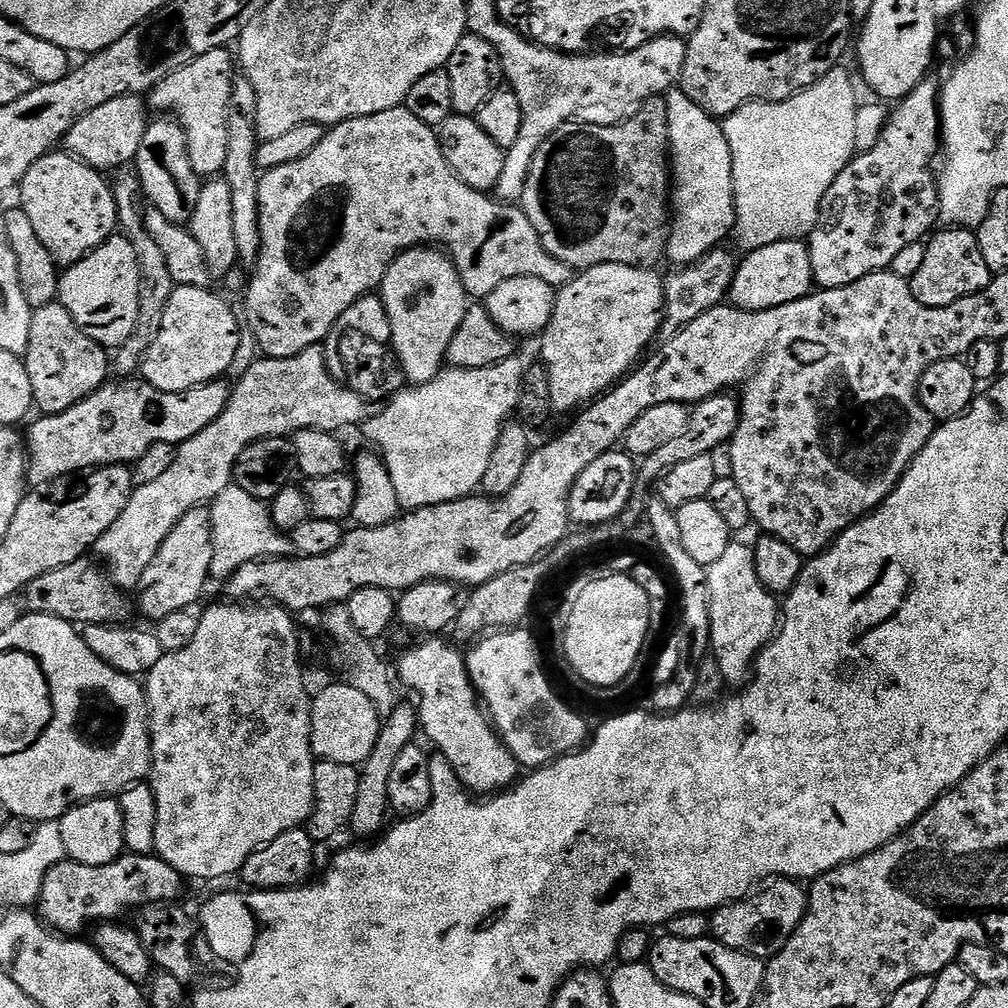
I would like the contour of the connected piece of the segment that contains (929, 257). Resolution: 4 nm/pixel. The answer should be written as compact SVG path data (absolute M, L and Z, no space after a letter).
M949 227L940 231L944 232L937 231L924 244L926 258L923 259L918 274L914 274L910 281L914 298L922 302L922 306L931 308L950 306L970 294L978 294L990 283L994 275L990 266L986 266L986 258L982 258L975 231Z

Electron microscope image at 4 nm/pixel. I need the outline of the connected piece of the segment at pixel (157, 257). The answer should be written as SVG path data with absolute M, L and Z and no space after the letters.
M128 174L112 184L112 193L116 199L119 231L132 243L134 254L138 258L140 289L138 290L138 322L134 326L134 334L130 334L130 338L126 338L126 342L115 349L110 360L110 368L117 377L132 378L141 371L144 356L150 350L154 338L158 338L158 330L162 326L162 314L170 302L172 291L178 286L174 278L170 278L170 266L166 266L166 254L162 254L162 250L155 245L144 225L145 209L140 208L140 204L142 205L140 181L135 175Z

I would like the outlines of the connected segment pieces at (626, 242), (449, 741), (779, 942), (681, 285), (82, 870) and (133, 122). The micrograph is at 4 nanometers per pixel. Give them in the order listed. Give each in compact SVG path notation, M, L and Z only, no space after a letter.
M651 96L643 106L632 113L631 116L621 119L619 122L608 122L612 124L584 124L579 128L576 122L563 124L558 130L554 130L554 134L550 134L550 138L546 138L546 142L542 142L542 146L534 154L534 162L530 166L530 174L526 178L526 190L522 197L522 207L526 218L530 218L530 226L534 226L534 230L538 234L538 238L542 242L542 246L554 258L558 258L558 262L566 262L566 266L570 266L573 270L583 270L593 268L594 266L602 266L603 264L617 264L618 266L634 266L635 268L655 269L656 263L661 259L665 259L668 250L668 229L670 227L670 153L668 151L668 119L666 118L666 110L664 109L664 96Z
M424 638L421 644L408 648L400 656L400 661L394 664L394 672L399 683L416 692L420 699L418 703L418 724L428 735L430 743L436 747L435 751L450 762L454 774L464 783L464 787L473 794L495 794L503 792L505 788L511 788L516 783L522 772L522 765L510 754L510 750L500 739L499 732L492 727L491 719L486 715L482 707L482 701L476 695L476 687L468 677L468 662L463 651L455 648L455 643L447 644L444 638Z
M776 878L755 894L736 900L733 904L723 904L711 913L710 936L730 950L738 950L742 954L750 954L767 962L784 949L786 942L790 942L807 909L808 893L805 885L794 880Z
M721 246L713 252L707 252L698 262L677 267L676 272L666 276L664 280L664 320L660 323L661 341L674 338L694 318L706 314L706 310L719 308L728 300L728 291L734 282L734 274L738 263L738 256L735 251L727 252L727 247Z
M125 854L106 866L86 866L67 858L55 864L46 874L38 901L38 915L49 928L60 934L80 934L83 928L105 922L116 922L127 912L135 913L150 904L167 904L177 899L182 877L163 858L155 854Z
M141 97L114 98L111 102L98 106L98 110L90 110L86 118L74 122L62 144L71 156L77 156L101 174L108 174L111 168L120 168L123 164L131 165L135 161L138 146L142 146L142 134L146 134L149 123L150 112Z

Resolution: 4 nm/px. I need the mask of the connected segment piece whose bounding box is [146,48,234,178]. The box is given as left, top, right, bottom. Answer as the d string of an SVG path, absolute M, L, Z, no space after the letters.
M219 48L202 54L202 58L174 70L146 96L147 107L153 113L171 114L179 120L186 134L190 162L201 178L219 177L226 166L226 110L234 79L234 56L230 53L228 48Z

